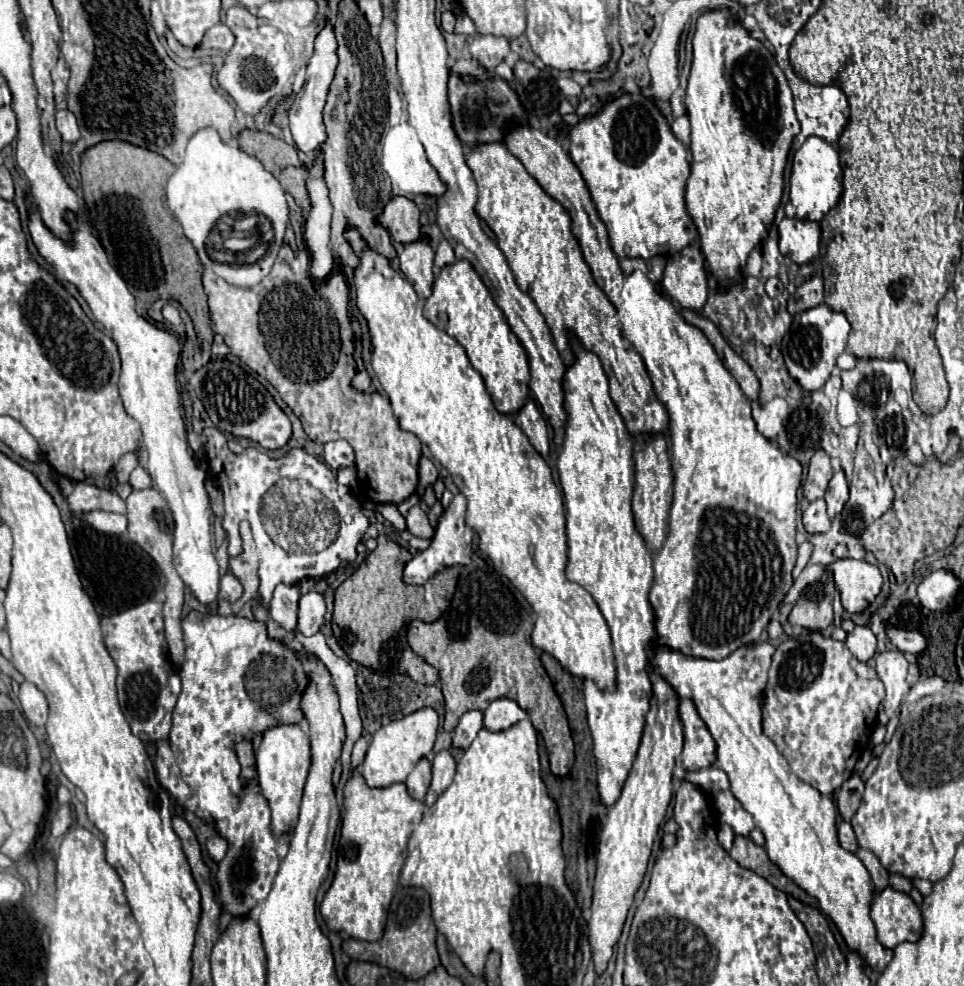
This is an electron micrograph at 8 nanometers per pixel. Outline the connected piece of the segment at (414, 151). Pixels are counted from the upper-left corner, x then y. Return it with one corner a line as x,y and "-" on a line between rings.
402,122
400,126
390,128
386,142
384,142
382,168
386,170
386,174
392,180
394,194
432,194
432,196
442,194
442,182
438,180
438,174
434,172
434,168
430,168
424,148
408,122

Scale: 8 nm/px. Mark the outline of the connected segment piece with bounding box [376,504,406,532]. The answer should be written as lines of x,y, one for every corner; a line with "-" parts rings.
378,504
376,506
376,510
396,528
396,530
406,530
406,520
402,518
402,514
398,512
398,508
396,508
396,504

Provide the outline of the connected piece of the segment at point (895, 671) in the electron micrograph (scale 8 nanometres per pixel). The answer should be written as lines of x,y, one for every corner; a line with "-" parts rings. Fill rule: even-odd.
882,652
876,656
876,674
880,682
886,686
886,698
878,708
878,724
886,726
888,720
898,710
902,698
908,694
908,660
902,652

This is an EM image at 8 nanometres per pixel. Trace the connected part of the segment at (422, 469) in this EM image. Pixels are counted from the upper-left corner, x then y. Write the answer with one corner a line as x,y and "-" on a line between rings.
422,456
419,461
418,468
419,482
417,489
425,491
425,489
433,484
439,477
439,471
428,458

